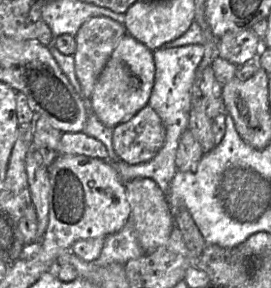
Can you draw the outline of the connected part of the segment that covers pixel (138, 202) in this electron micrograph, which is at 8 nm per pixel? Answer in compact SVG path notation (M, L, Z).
M151 178L134 179L125 185L127 199L131 207L129 220L133 221L136 236L142 249L146 254L152 254L168 242L176 226L167 196Z

